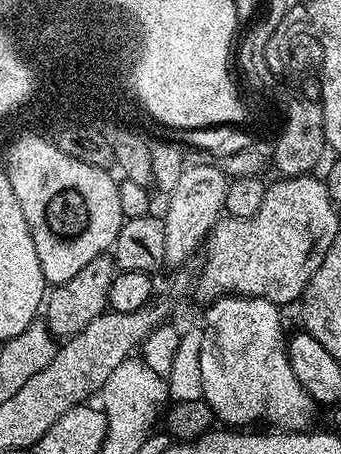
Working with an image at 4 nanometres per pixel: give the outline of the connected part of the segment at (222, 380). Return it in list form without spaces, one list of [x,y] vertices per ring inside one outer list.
[[[229,294],[219,297],[207,305],[208,313],[202,316],[203,334],[202,390],[203,400],[212,407],[217,421],[225,420],[228,426],[275,426],[280,430],[304,430],[316,416],[318,404],[295,377],[288,357],[288,340],[284,334],[285,321],[281,309],[263,296],[237,296]]]

